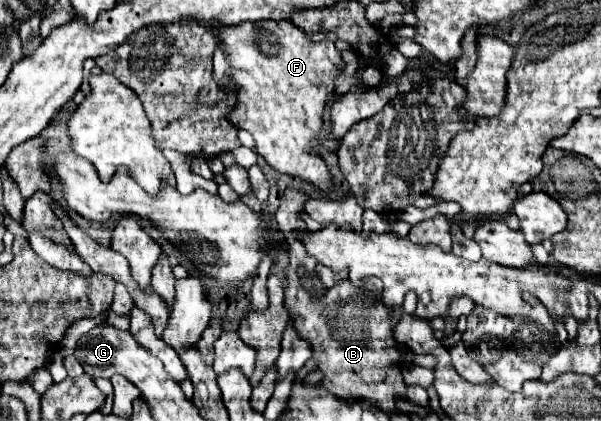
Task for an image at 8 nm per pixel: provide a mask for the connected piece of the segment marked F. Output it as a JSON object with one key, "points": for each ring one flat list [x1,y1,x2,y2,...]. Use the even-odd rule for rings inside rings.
{"points":[[292,20,242,22,236,26,214,22,214,28,220,40,220,48,214,52,214,78,222,90,232,90,236,94,236,104,228,114,230,122,254,136,256,152,274,170,312,182,320,190,332,188,332,176,326,162,310,152,316,148,316,140,322,134,322,112,326,102,332,98,332,82,342,70,338,64,328,60,326,45,312,42,306,32,292,24]]}

